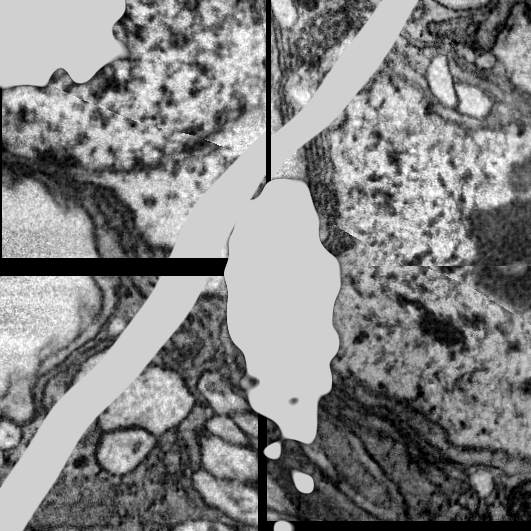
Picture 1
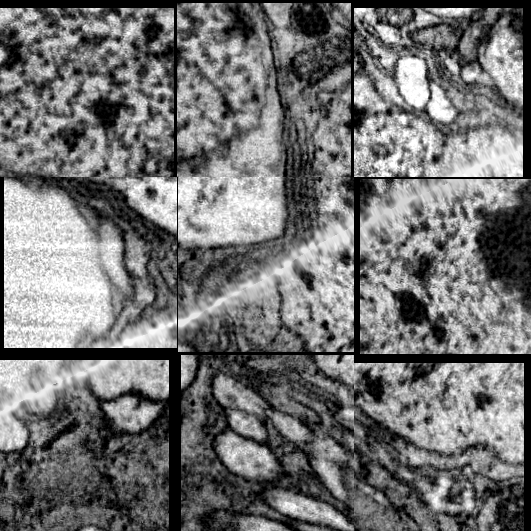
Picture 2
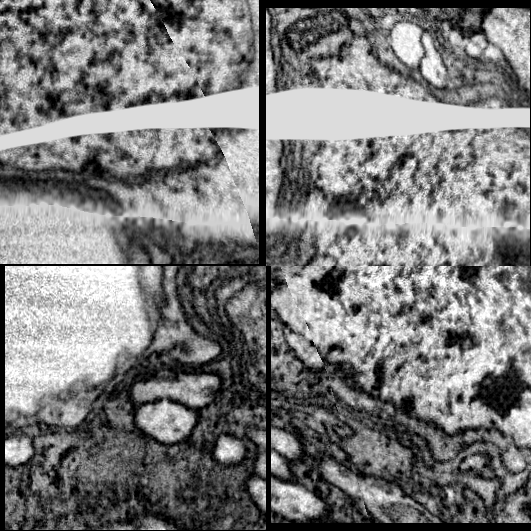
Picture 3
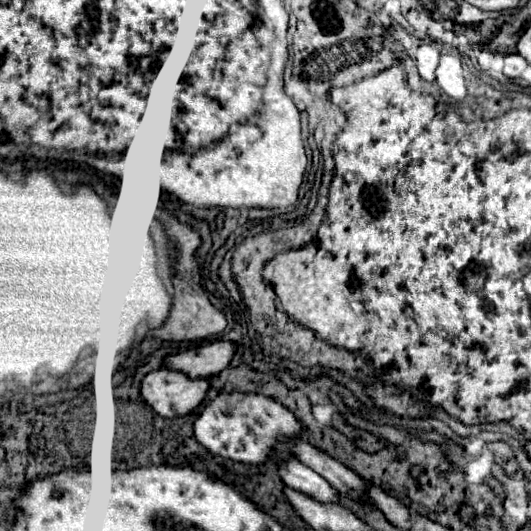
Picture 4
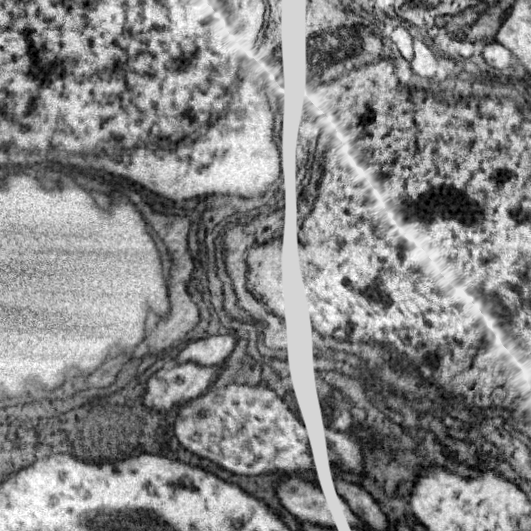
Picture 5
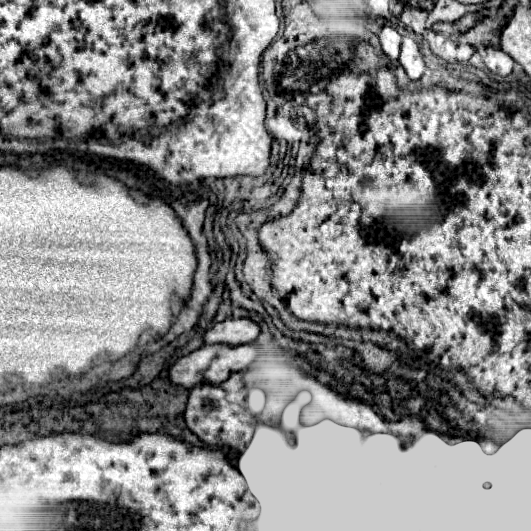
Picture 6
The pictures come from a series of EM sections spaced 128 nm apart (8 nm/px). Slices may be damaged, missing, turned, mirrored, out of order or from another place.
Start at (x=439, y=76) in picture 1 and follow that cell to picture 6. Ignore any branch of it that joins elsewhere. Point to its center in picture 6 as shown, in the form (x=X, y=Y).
(x=390, y=39)

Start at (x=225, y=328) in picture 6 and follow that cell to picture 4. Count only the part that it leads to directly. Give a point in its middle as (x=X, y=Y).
(x=211, y=358)

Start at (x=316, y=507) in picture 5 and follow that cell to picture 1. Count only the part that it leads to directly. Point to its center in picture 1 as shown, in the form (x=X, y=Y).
(x=222, y=426)

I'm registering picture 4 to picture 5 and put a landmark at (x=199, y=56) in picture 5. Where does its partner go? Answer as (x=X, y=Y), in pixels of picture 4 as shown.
(x=212, y=52)

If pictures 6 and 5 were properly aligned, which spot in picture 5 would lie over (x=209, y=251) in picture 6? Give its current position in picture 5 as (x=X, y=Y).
(x=203, y=257)

